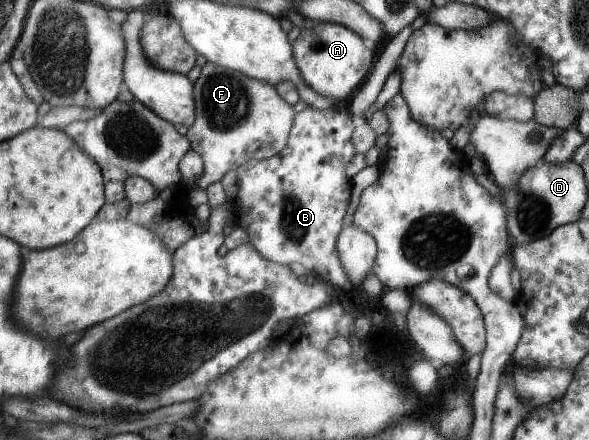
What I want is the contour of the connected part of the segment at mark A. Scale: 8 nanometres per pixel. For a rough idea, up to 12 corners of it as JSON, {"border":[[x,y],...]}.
{"border":[[340,23],[301,28],[301,78],[334,102],[370,73],[360,35]]}

